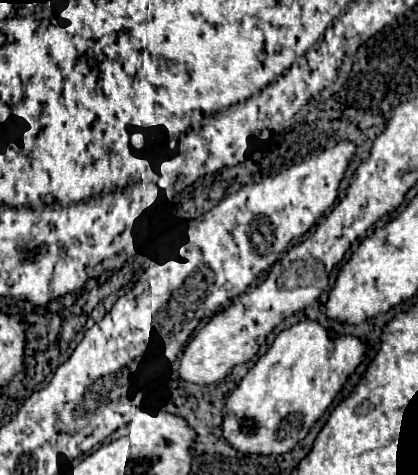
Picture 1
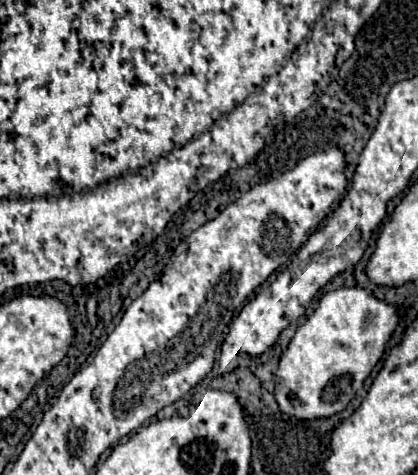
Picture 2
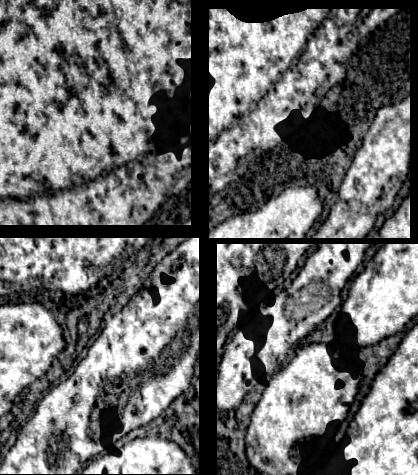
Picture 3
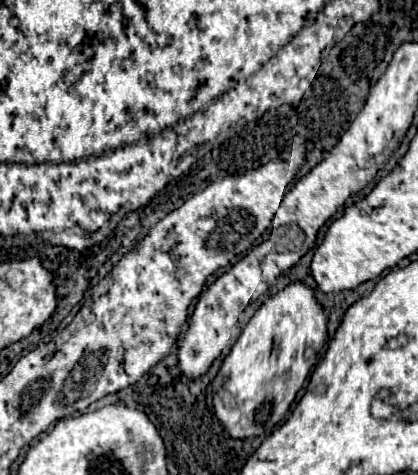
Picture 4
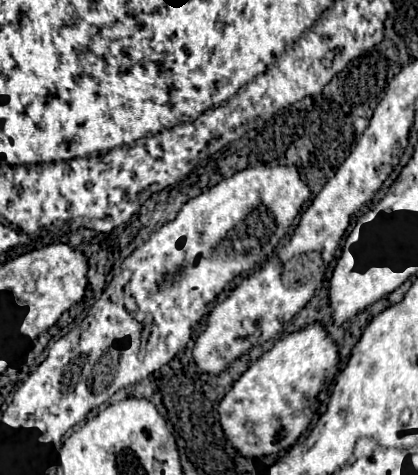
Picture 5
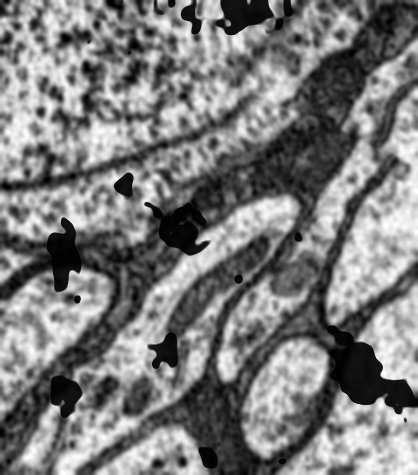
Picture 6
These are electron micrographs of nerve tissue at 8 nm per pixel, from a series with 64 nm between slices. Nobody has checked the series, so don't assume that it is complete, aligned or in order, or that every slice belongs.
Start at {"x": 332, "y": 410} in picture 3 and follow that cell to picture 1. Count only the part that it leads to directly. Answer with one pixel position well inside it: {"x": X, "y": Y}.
{"x": 295, "y": 383}

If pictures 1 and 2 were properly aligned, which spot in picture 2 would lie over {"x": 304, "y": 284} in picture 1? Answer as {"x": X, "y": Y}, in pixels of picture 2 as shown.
{"x": 348, "y": 246}

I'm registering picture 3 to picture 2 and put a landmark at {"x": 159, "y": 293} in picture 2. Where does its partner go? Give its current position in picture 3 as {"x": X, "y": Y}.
{"x": 139, "y": 307}

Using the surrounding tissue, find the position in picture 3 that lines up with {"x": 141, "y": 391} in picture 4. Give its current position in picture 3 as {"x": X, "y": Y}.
{"x": 163, "y": 426}

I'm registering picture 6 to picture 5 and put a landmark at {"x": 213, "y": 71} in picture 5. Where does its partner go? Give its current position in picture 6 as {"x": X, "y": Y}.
{"x": 209, "y": 85}

